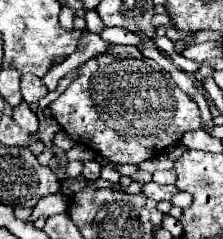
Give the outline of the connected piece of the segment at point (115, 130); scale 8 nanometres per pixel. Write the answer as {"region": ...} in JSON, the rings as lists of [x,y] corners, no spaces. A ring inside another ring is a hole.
{"region":[[[114,46],[110,52],[84,62],[80,76],[50,104],[50,110],[70,138],[116,164],[140,164],[160,156],[178,144],[184,132],[198,130],[202,124],[196,102],[154,60],[144,58],[136,46]]]}

